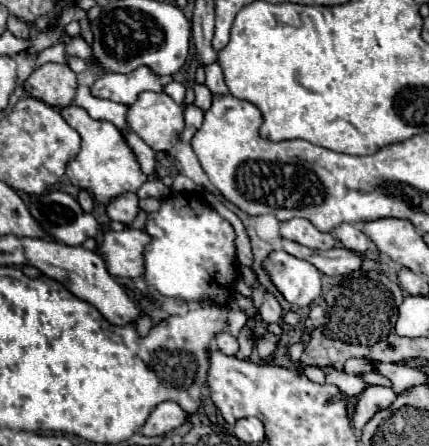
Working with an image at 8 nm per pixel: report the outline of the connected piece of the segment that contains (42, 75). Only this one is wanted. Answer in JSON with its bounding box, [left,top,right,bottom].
[25,64,77,108]

